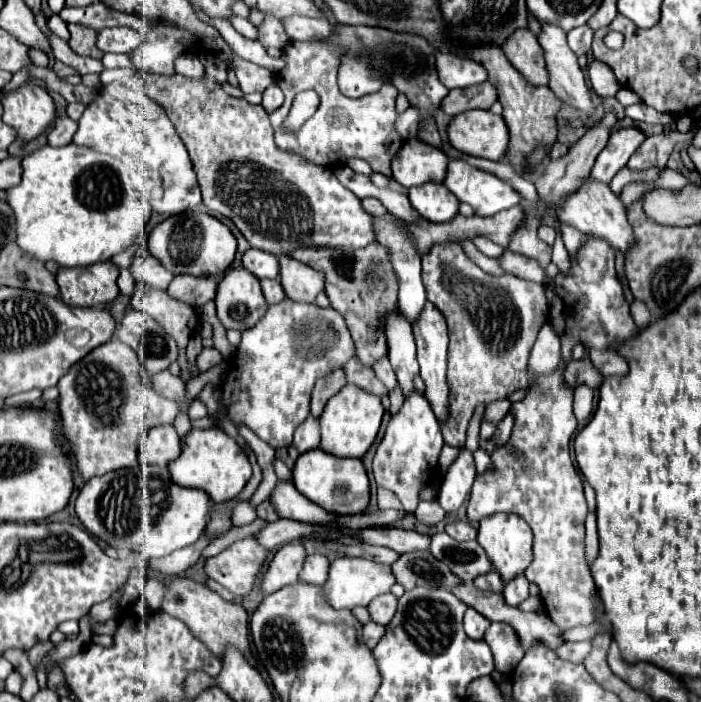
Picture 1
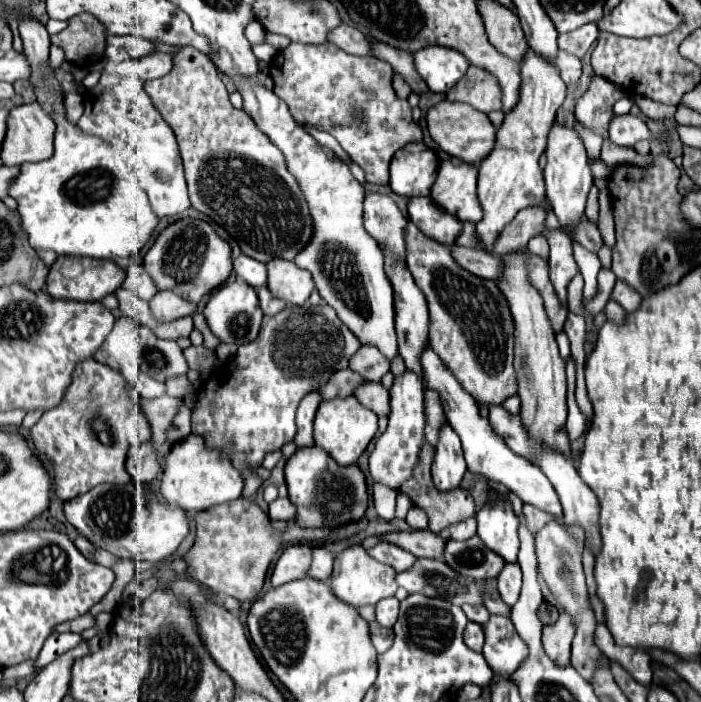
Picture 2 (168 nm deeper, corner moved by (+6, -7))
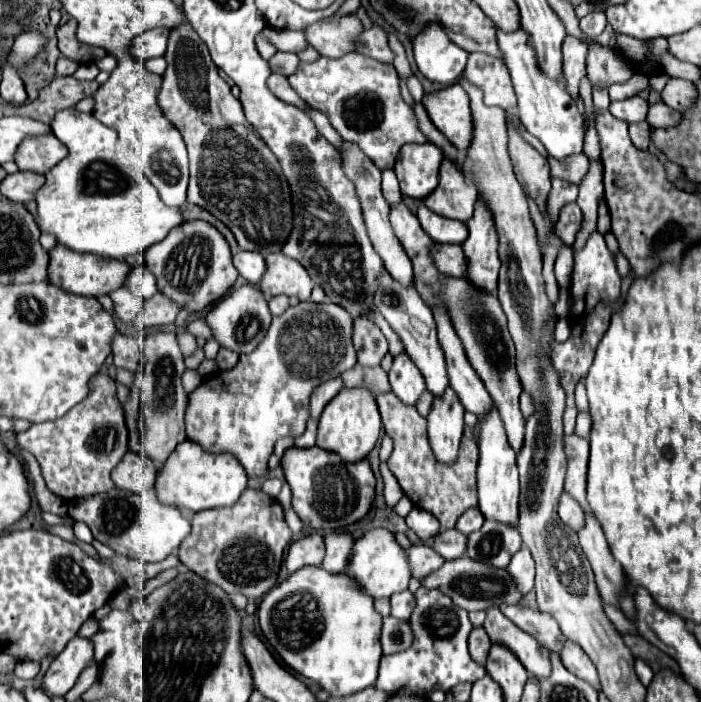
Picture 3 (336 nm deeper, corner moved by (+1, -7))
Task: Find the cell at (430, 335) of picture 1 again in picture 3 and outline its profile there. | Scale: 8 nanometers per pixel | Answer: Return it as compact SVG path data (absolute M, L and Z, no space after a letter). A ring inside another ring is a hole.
M345 142L343 146L343 166L345 166L345 172L347 176L353 180L355 188L357 188L357 194L359 194L359 200L361 200L361 206L363 206L363 216L365 216L365 224L367 224L367 230L369 230L369 238L373 242L373 248L377 250L377 254L381 256L385 268L391 272L393 280L397 280L401 286L405 288L411 288L413 286L413 266L411 266L411 260L409 256L405 254L401 242L397 240L397 236L393 236L393 228L389 224L389 204L385 202L383 194L381 194L381 172L375 168L375 164L371 164L371 160L351 142Z

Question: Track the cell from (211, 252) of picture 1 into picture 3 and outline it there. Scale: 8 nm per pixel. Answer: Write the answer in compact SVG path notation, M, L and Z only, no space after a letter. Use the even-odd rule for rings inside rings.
M191 220L173 228L165 240L145 252L145 264L153 272L159 292L189 312L201 312L205 306L219 300L239 276L231 262L227 240L205 220Z

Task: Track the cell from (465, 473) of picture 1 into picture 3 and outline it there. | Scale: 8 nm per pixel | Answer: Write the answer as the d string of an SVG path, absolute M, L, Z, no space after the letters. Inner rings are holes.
M447 388L447 392L441 398L435 398L427 422L429 422L429 444L439 464L451 466L457 462L457 452L465 430L463 414L465 410L451 388Z

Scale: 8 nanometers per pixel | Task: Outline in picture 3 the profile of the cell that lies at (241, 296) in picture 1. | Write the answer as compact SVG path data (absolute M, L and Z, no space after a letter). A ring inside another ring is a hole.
M241 284L239 288L229 290L223 298L219 298L209 314L205 316L209 328L213 330L213 338L223 346L237 354L249 354L257 348L257 344L263 340L269 324L271 324L271 312L267 306L267 300L263 292L259 292L253 284Z

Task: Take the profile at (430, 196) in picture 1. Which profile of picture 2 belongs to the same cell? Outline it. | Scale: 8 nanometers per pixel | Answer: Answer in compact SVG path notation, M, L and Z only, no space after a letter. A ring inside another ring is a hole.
M410 198L408 218L428 238L432 238L444 246L454 246L454 242L462 230L462 222L456 216L438 208L430 198Z

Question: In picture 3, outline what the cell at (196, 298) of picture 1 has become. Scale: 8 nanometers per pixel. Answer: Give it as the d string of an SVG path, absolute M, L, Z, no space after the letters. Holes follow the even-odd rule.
M157 292L151 300L145 300L145 306L143 306L141 316L137 318L137 324L141 328L175 324L179 310L181 308L177 304L173 304L173 300L169 300L165 294Z

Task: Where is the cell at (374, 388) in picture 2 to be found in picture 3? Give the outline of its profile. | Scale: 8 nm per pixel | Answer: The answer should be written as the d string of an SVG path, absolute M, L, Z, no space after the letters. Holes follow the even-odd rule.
M393 392L377 394L375 396L385 432L393 438L393 454L389 456L387 464L393 476L397 478L403 492L409 496L409 500L427 512L431 512L439 522L441 528L453 528L457 518L467 510L477 506L477 460L479 460L479 448L473 442L471 428L465 428L461 448L459 448L459 460L453 466L441 466L429 446L427 440L427 420L419 416L419 412L411 406L405 406Z

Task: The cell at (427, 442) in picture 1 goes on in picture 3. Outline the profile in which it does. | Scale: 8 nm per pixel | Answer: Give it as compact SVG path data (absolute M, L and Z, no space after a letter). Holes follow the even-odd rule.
M407 354L395 356L395 362L389 370L389 382L393 394L407 406L415 406L425 390L425 380Z

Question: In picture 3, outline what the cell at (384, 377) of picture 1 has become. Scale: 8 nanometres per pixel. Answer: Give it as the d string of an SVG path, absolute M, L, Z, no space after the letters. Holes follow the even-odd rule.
M359 318L353 322L353 344L357 350L357 358L361 366L379 366L383 356L389 352L387 340L381 330L369 320Z

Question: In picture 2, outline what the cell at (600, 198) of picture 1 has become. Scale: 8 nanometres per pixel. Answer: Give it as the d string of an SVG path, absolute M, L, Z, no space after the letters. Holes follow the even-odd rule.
M554 120L550 126L550 132L548 132L546 158L548 158L548 164L544 168L546 196L552 204L554 214L558 216L558 220L562 224L562 230L568 230L580 220L580 214L584 214L586 196L588 196L588 190L592 188L592 174L590 174L590 168L586 162L586 148L584 148L578 132L574 128L570 128L568 124Z

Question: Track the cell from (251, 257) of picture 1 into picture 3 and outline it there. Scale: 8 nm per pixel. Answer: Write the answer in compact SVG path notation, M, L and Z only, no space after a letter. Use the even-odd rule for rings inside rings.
M239 252L233 256L233 266L251 284L259 284L265 274L265 258L257 252Z

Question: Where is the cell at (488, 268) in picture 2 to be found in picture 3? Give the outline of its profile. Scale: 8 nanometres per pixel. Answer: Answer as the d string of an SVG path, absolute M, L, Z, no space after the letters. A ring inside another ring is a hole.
M435 244L431 248L439 272L447 276L467 276L467 260L461 246L455 244Z

